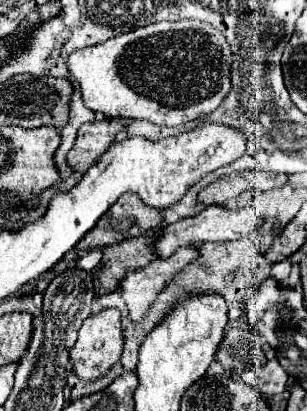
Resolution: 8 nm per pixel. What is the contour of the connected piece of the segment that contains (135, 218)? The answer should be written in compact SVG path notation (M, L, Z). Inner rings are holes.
M124 193L112 205L112 209L108 209L108 213L100 217L96 227L78 241L76 251L116 245L124 239L138 237L148 229L156 229L162 225L164 219L158 209L144 205L134 193Z

